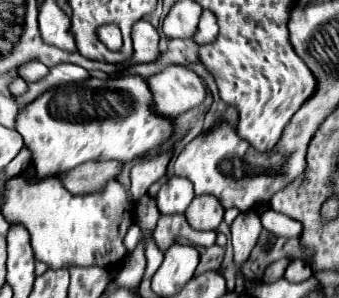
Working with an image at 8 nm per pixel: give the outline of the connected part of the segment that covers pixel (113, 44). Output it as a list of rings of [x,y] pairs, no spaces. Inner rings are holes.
[[[114,24],[100,27],[100,33],[97,33],[100,41],[110,50],[117,51],[122,45],[122,35],[118,26]]]

